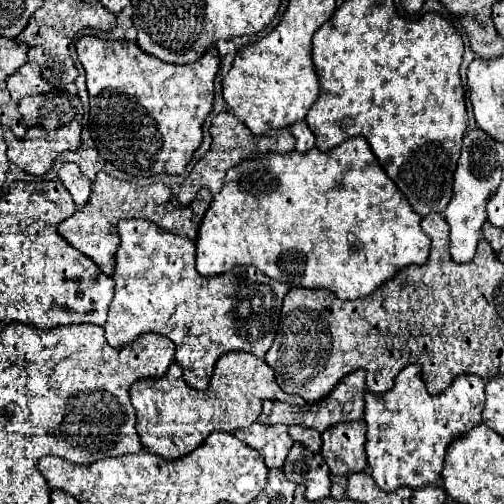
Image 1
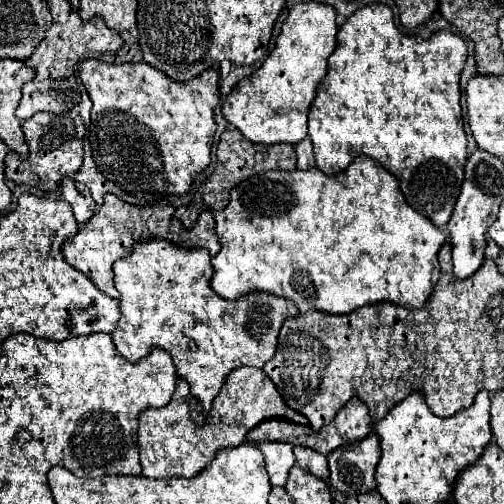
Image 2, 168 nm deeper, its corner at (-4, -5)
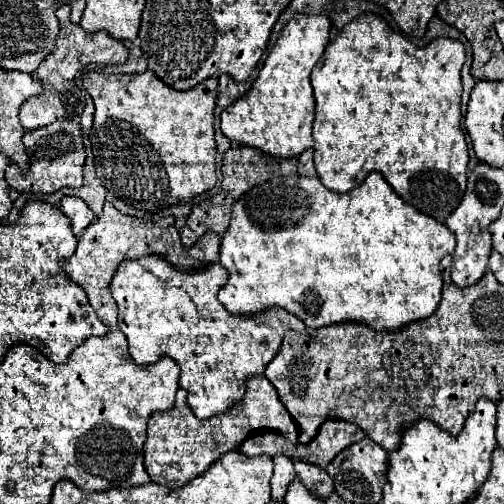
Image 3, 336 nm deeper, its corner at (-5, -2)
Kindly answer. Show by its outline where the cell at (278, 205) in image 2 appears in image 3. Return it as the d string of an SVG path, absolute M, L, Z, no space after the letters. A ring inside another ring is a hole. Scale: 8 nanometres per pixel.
M378 172L368 174L362 184L358 184L354 190L350 190L346 194L338 194L338 192L324 188L320 184L318 176L314 176L314 178L306 178L306 176L298 176L298 174L284 176L284 178L276 176L268 182L252 188L232 208L230 228L222 240L222 246L220 246L220 264L222 264L222 268L228 270L230 280L222 288L218 298L228 312L242 314L242 316L252 316L252 314L264 312L268 308L284 308L286 312L300 318L308 328L322 328L322 326L332 326L332 324L342 324L342 322L358 322L358 324L366 324L374 330L396 332L396 330L402 330L406 324L424 320L436 312L436 308L440 304L440 294L442 294L440 260L446 254L452 254L454 246L456 246L454 232L450 232L442 222L418 212L416 208L412 208L410 204L400 200L400 196L396 196L396 192L388 186L388 182Z

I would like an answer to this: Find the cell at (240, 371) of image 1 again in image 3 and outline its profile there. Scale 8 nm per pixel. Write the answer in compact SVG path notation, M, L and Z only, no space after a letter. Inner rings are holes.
M252 376L246 382L244 398L224 414L212 416L208 420L200 420L192 414L186 402L186 392L180 388L176 394L176 404L168 412L156 412L148 420L148 438L144 444L144 464L152 482L162 484L166 488L180 488L188 484L188 480L200 476L204 470L214 464L216 458L224 456L230 450L238 450L238 446L258 430L272 430L282 434L286 440L294 442L298 436L296 422L280 402L276 388L270 384L266 376Z

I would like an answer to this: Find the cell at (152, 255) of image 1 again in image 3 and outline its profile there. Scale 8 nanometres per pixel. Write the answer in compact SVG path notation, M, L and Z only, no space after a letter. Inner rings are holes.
M144 256L140 260L126 260L120 264L110 284L110 294L118 304L118 328L128 338L134 362L154 364L162 356L176 360L182 370L180 386L188 392L188 406L200 420L236 406L246 392L246 380L250 376L262 376L268 362L280 350L284 332L302 332L306 328L300 318L284 312L282 308L270 308L268 312L260 312L260 316L232 316L218 300L218 292L226 282L228 272L224 272L220 264L208 264L208 268L204 268L204 272L196 272L196 276L184 276L184 272L176 272L176 268L172 268L172 264L168 264L162 256Z

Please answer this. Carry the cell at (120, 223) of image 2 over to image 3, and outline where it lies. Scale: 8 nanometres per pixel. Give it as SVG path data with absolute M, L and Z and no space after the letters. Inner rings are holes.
M104 204L102 216L84 230L84 234L78 240L78 248L76 248L74 256L64 260L62 270L76 286L80 286L86 292L88 302L96 310L98 318L106 326L116 328L116 314L118 312L116 312L116 302L110 296L110 280L112 280L120 262L158 254L158 256L164 256L174 268L188 272L188 270L198 270L206 264L218 262L218 248L220 248L220 238L212 236L210 232L208 232L208 236L202 236L196 242L196 246L184 248L180 242L180 233L174 228L172 220L170 220L170 226L166 228L162 224L142 222L138 218L128 218L122 212L118 212L112 204Z

